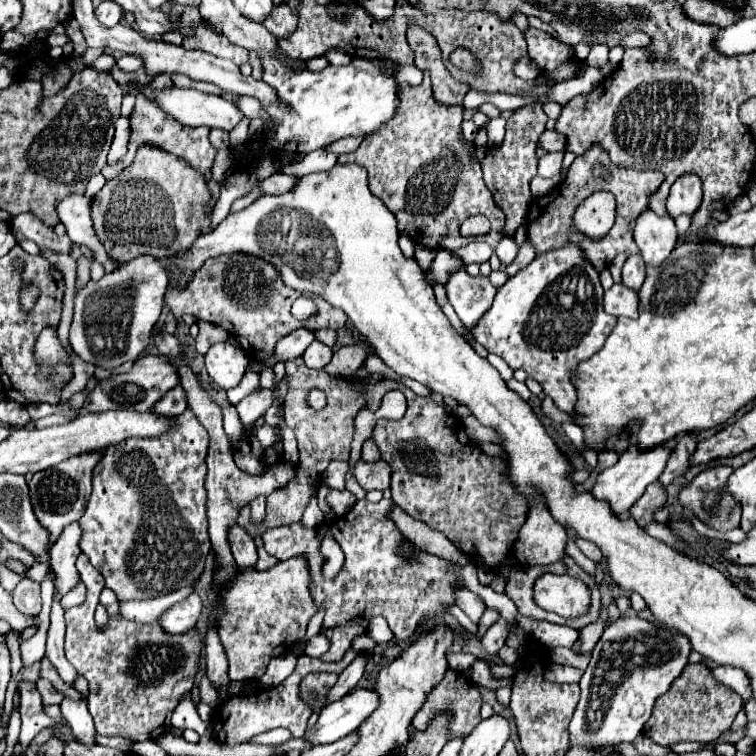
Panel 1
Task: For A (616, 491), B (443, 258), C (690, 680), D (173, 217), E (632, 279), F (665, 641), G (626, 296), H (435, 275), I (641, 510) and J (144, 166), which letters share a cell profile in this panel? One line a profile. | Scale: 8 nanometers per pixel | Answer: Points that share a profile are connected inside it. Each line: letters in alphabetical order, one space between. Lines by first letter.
A
B H
C
D J
E
F
G
I

